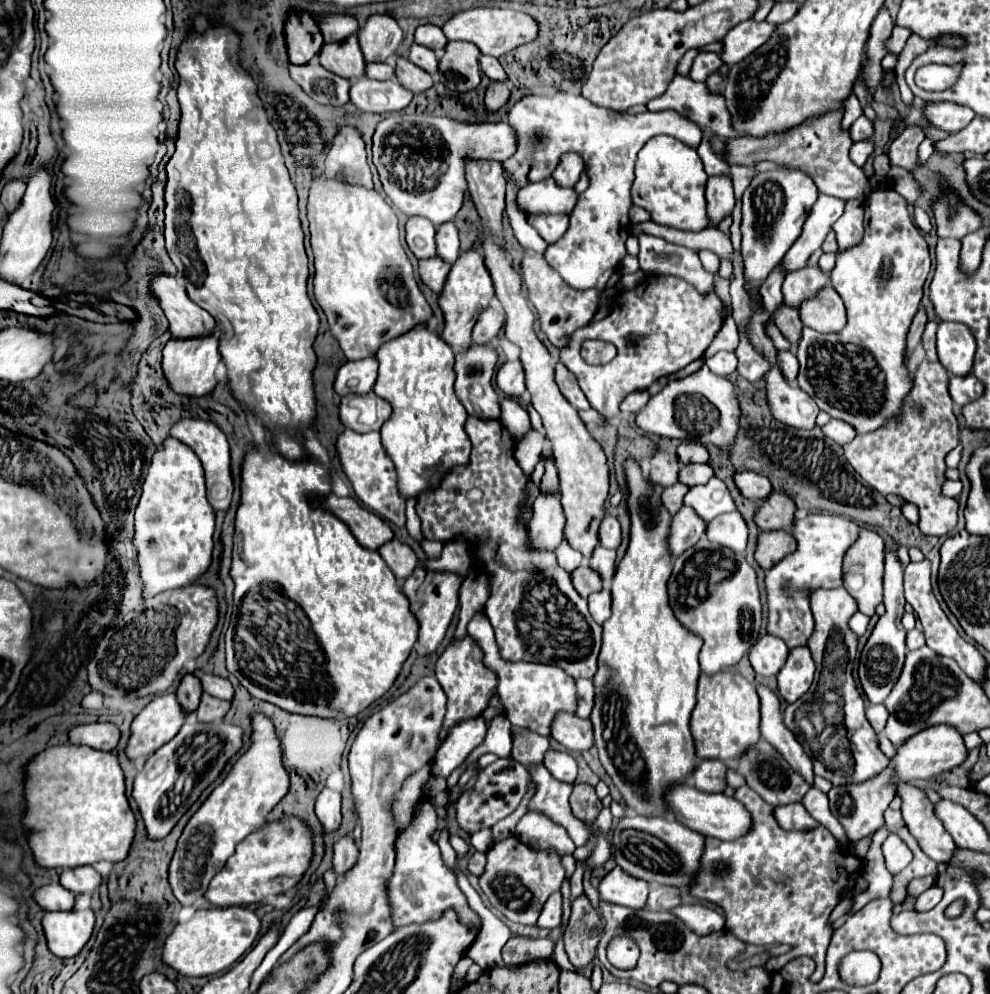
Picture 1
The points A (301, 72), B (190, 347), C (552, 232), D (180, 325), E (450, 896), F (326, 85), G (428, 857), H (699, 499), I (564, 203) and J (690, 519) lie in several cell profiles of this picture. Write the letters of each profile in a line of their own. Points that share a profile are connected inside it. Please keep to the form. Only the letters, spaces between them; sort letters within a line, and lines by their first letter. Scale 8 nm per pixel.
A F
B
C
D
E G
H
I
J

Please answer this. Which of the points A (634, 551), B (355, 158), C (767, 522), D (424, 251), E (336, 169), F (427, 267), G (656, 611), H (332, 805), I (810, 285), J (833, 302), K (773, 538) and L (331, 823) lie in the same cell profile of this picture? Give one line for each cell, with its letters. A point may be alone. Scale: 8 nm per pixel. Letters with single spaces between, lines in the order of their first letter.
A G
B E
C
D
F
H L
I
J
K

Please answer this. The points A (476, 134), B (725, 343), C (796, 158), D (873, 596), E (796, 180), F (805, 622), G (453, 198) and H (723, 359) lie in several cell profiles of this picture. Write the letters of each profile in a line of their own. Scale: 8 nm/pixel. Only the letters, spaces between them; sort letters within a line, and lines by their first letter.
A G
B
C
D
E
F
H

